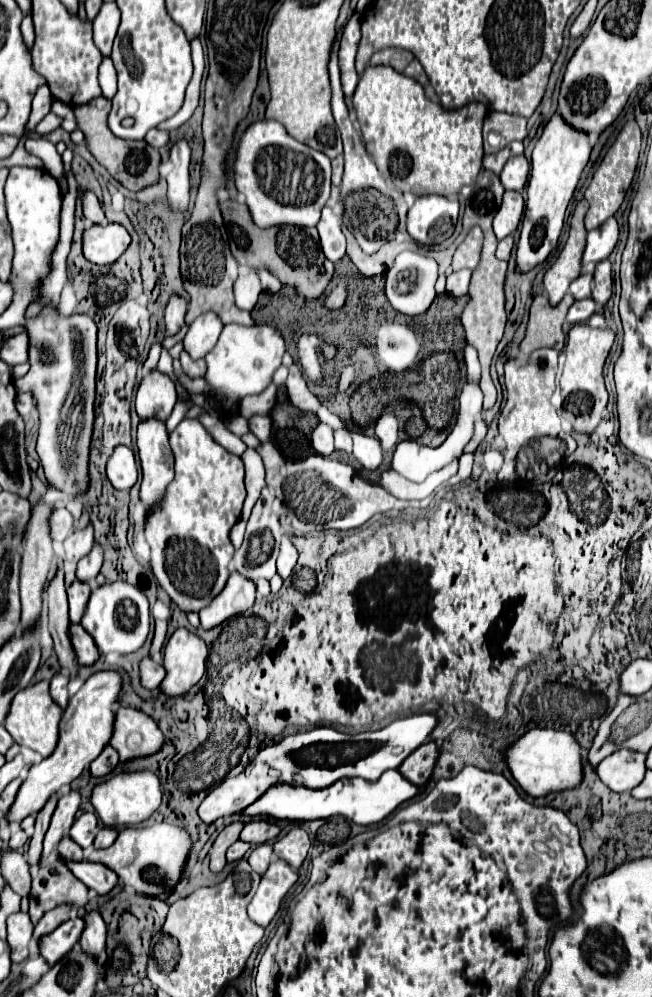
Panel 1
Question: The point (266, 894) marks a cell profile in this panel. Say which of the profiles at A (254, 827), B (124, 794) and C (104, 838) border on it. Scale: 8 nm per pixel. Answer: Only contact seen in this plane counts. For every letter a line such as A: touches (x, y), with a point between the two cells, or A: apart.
A: apart
B: apart
C: apart

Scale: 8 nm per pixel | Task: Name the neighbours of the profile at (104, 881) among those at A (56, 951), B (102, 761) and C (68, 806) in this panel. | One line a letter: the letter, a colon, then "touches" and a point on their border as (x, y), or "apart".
A: apart
B: apart
C: apart

